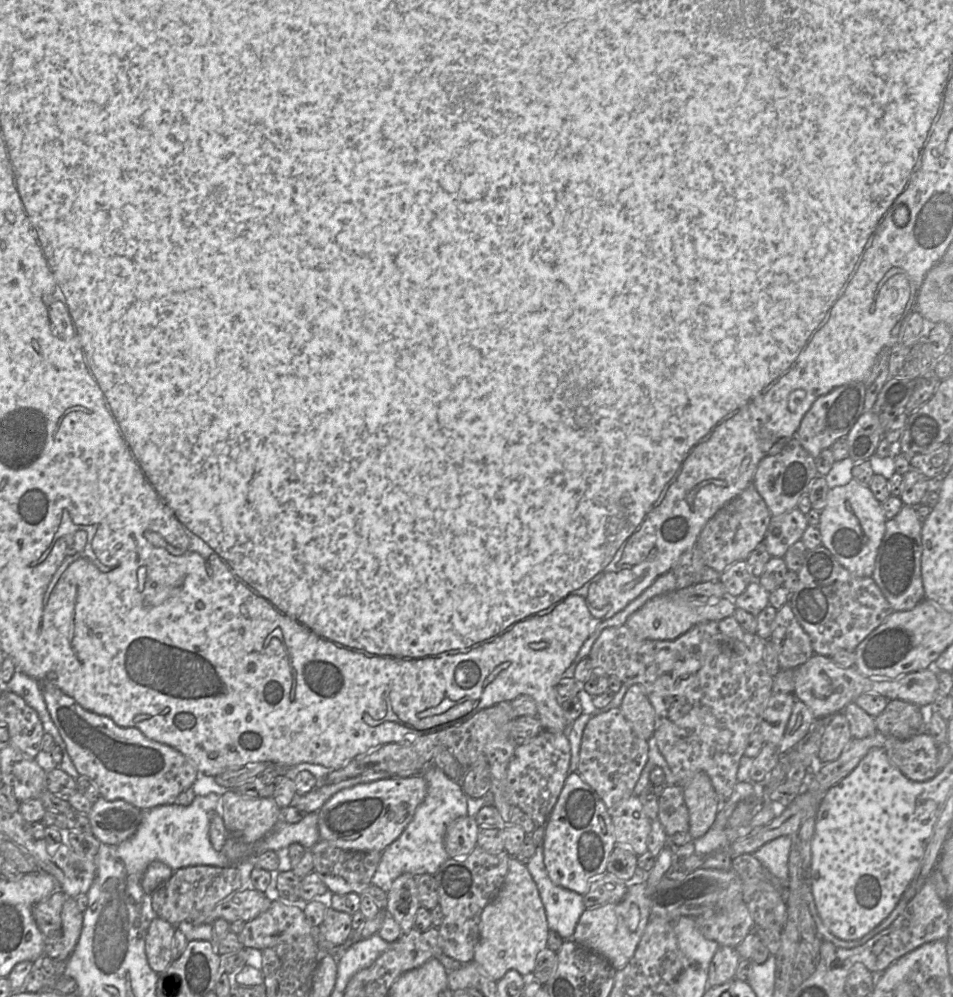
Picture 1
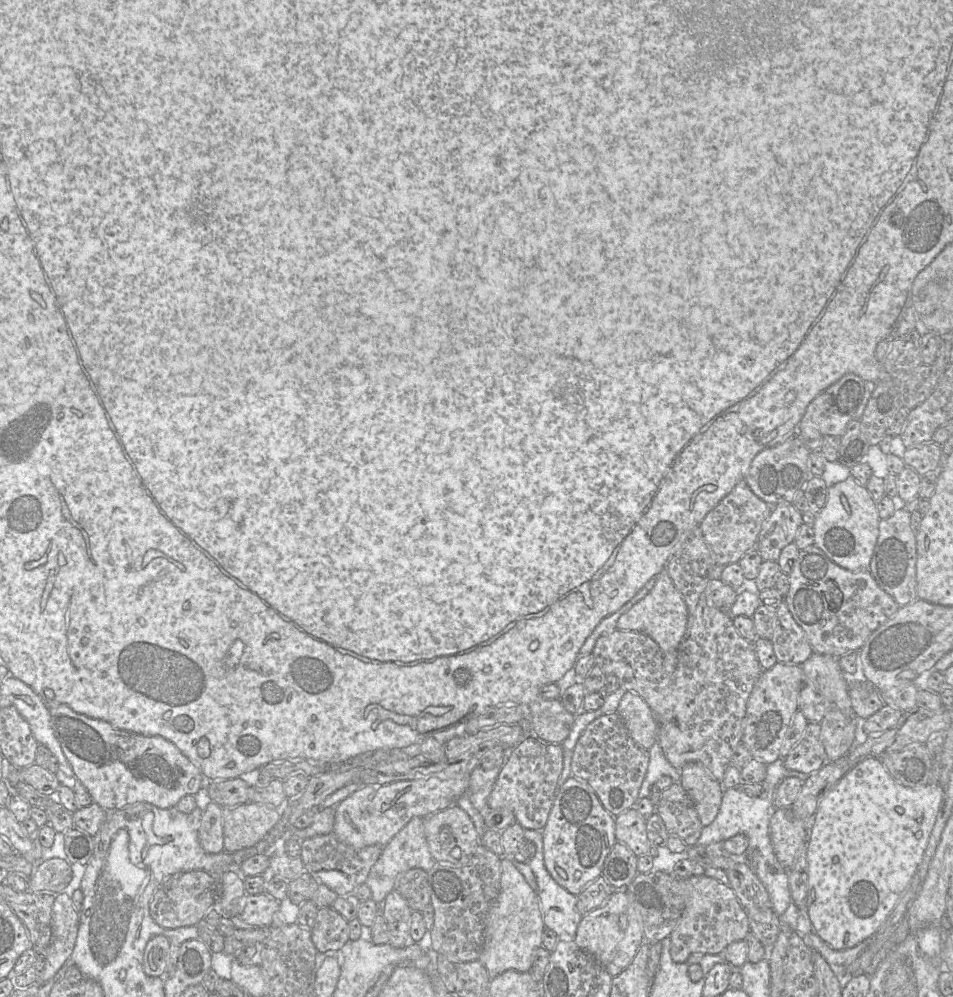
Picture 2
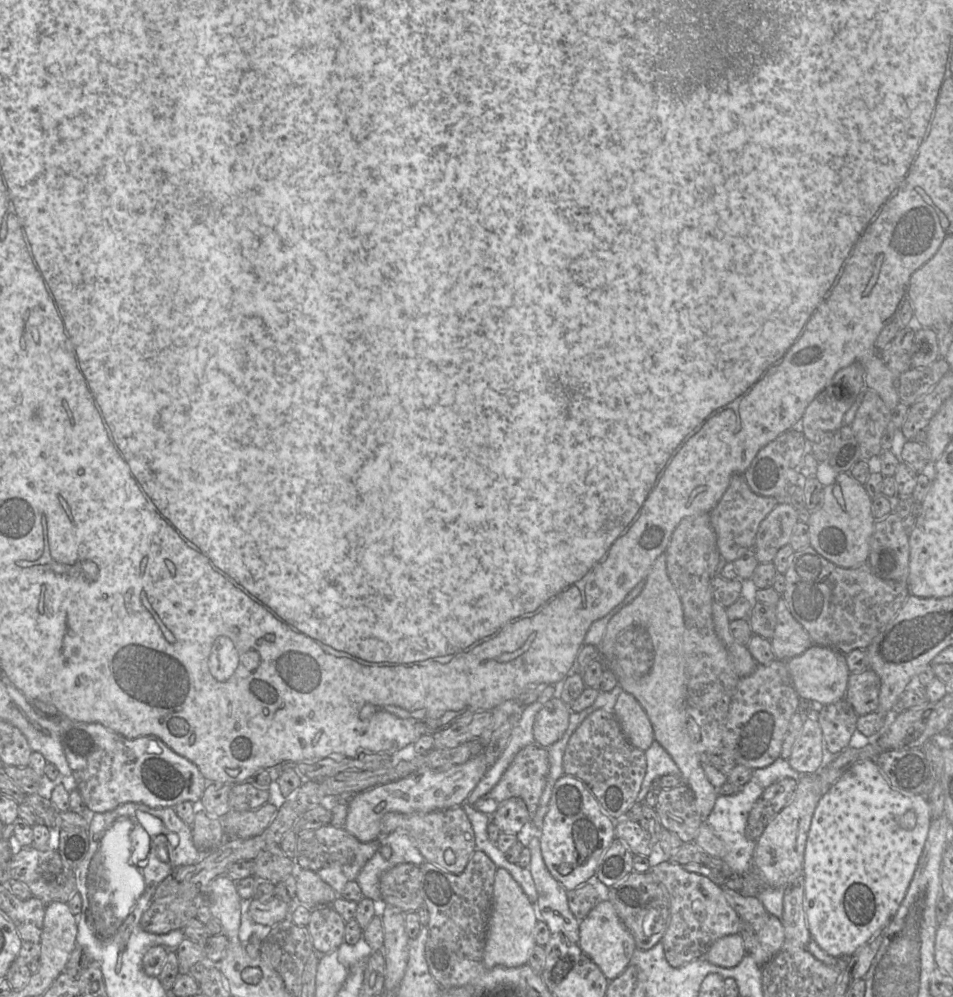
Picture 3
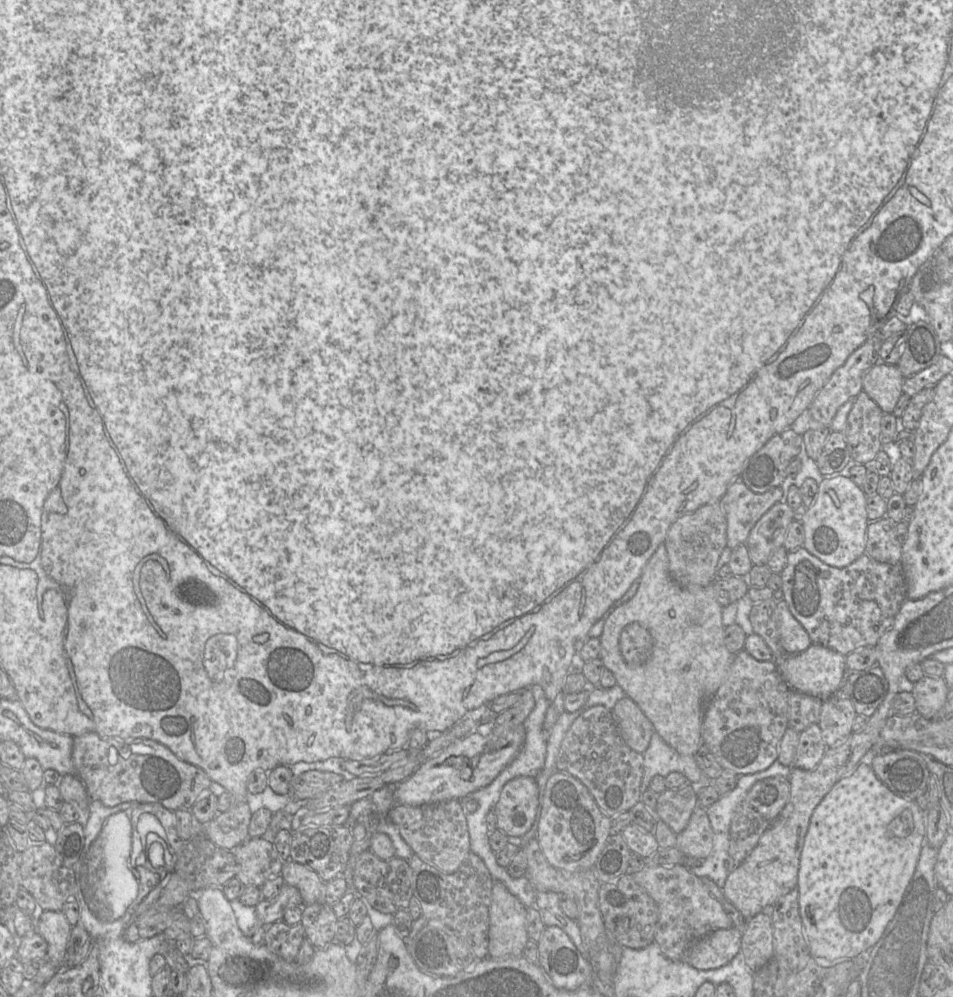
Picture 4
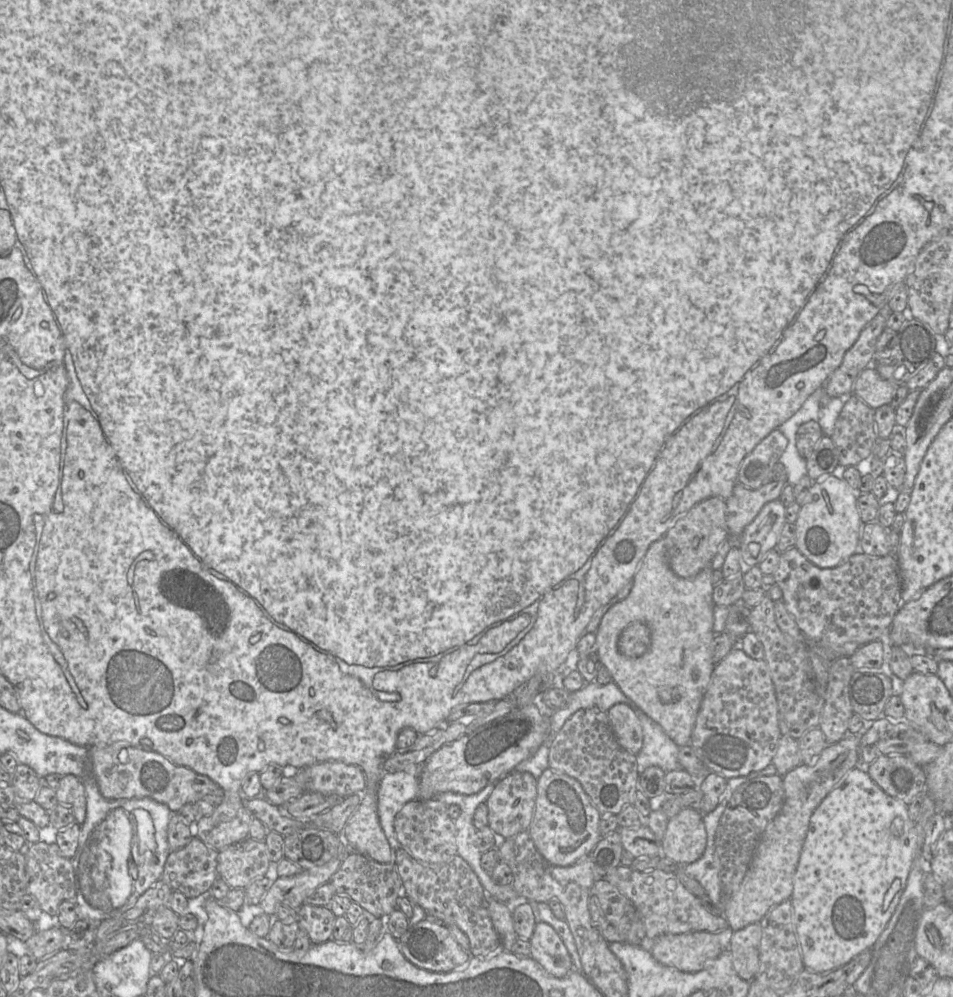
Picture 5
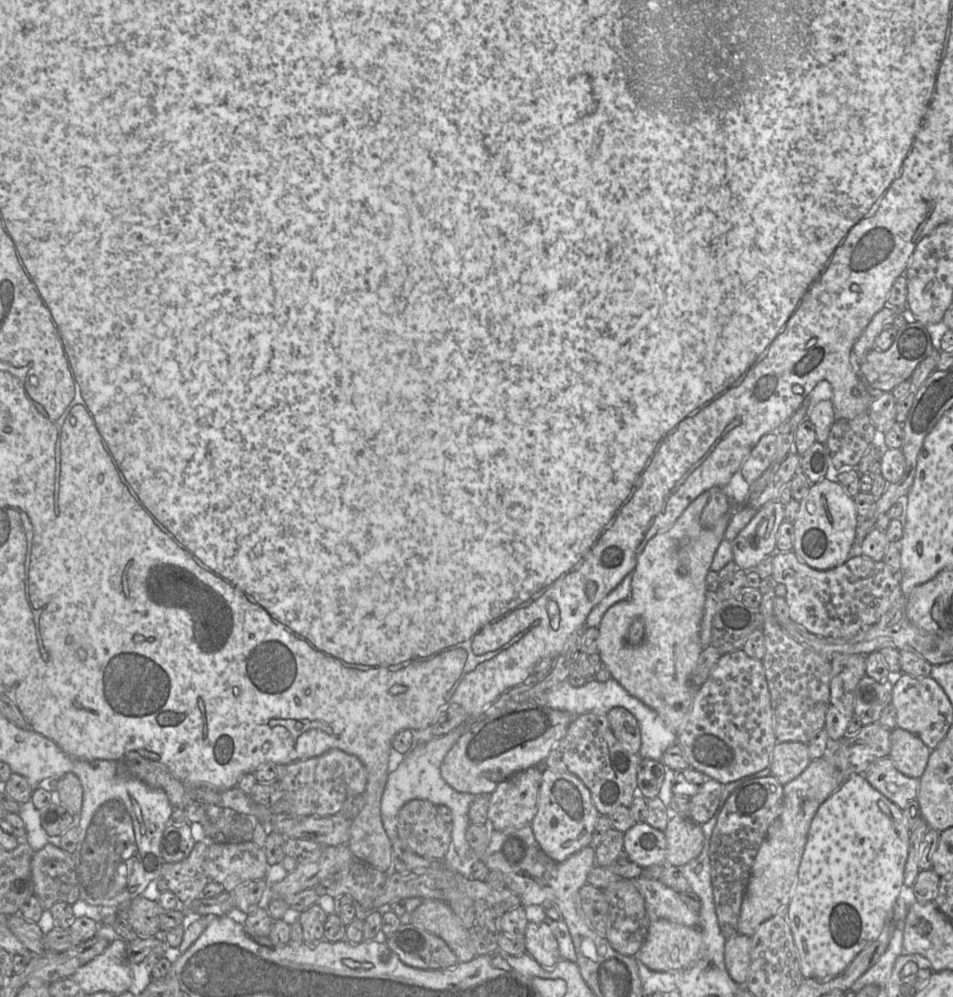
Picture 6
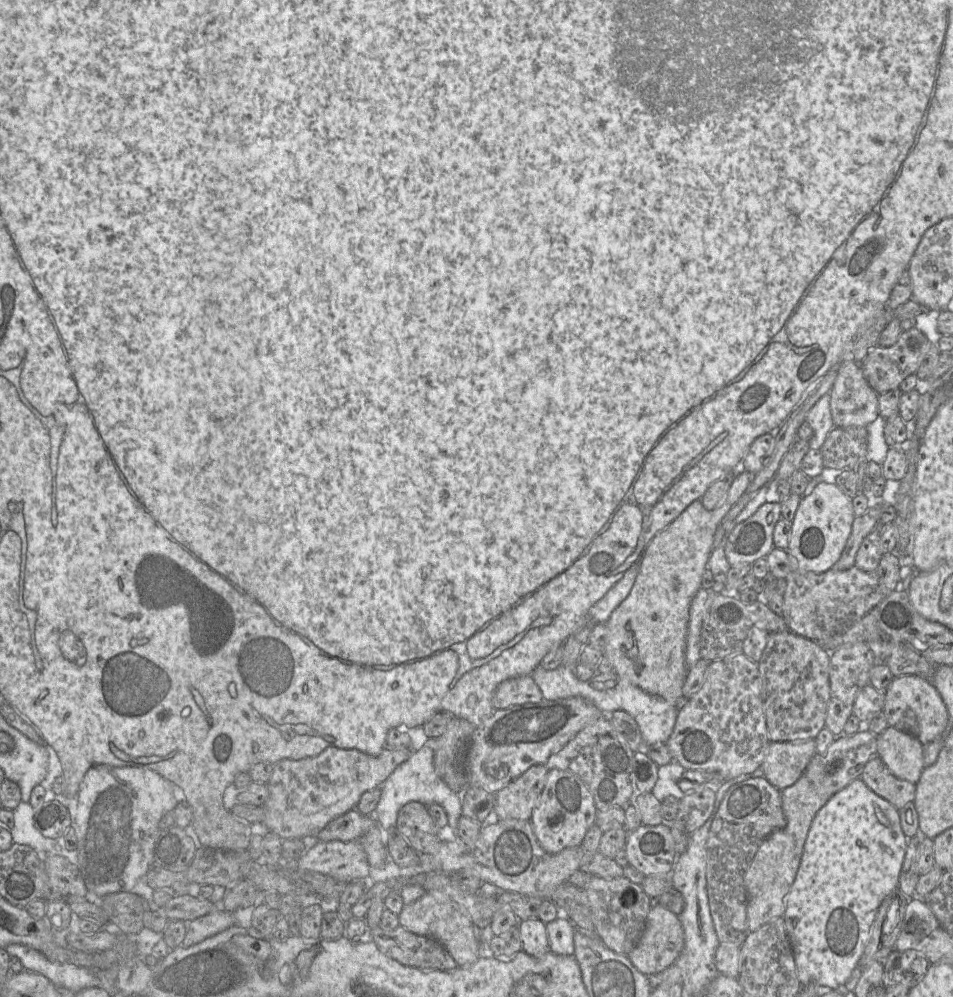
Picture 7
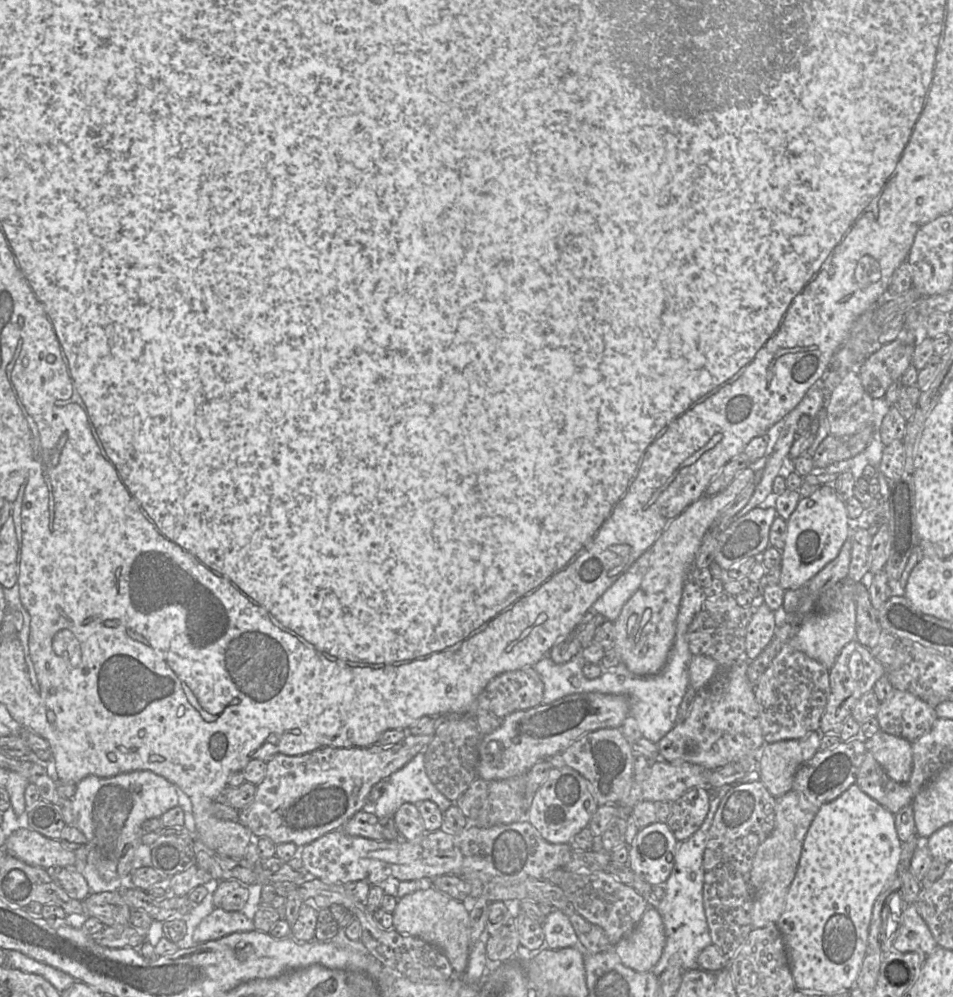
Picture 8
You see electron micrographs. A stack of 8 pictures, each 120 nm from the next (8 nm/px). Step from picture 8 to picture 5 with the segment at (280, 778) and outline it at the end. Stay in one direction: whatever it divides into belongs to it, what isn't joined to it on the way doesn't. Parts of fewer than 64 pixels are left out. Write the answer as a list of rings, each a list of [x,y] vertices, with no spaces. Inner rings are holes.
[[[327,761],[299,768],[294,778],[305,787],[306,792],[319,792],[326,796],[346,798],[362,794],[366,789],[362,769],[344,762]]]

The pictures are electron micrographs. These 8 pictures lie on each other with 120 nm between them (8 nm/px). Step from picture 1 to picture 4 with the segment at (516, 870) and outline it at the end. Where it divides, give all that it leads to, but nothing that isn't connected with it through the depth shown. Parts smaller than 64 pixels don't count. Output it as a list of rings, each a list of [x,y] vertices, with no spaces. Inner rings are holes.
[[[494,881],[491,892],[488,929],[488,957],[521,956],[529,940],[526,927],[526,907],[511,894],[501,881]]]

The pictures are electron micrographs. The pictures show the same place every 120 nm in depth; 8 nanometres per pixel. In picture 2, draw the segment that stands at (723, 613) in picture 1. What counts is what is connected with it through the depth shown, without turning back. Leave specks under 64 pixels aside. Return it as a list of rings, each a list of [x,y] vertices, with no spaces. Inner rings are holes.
[[[666,568],[653,578],[656,578],[656,583],[652,590],[620,616],[617,621],[617,629],[637,631],[651,637],[663,652],[665,672],[672,674],[677,667],[677,652],[686,631],[688,610],[682,595],[673,584]]]

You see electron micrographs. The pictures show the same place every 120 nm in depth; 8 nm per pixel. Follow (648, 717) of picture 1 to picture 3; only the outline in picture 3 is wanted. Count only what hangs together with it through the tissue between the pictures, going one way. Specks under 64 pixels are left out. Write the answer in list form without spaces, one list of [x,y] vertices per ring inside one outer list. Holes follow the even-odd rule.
[[[623,690],[617,698],[613,713],[626,739],[634,747],[646,751],[655,740],[654,730],[638,700]]]

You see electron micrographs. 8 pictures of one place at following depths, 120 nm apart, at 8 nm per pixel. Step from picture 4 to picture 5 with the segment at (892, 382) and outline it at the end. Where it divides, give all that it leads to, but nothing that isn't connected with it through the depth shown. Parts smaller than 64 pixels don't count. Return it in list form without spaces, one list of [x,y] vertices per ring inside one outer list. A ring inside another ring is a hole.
[[[869,366],[858,375],[854,383],[853,394],[876,409],[891,403],[898,387],[884,379],[874,366]]]

